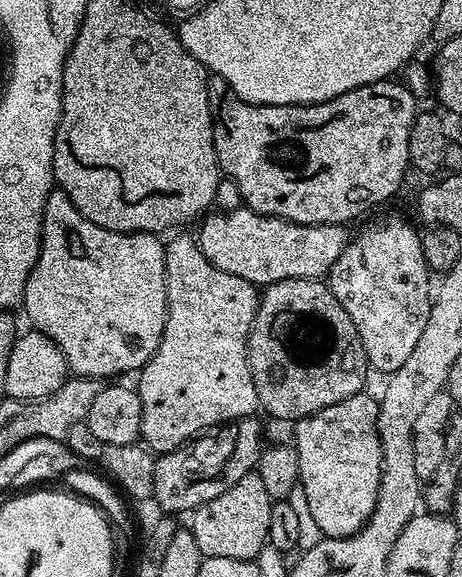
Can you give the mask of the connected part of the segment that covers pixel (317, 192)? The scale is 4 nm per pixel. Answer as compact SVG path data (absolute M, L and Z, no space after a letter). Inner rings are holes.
M211 76L207 82L209 106L215 121L213 138L215 139L215 153L219 159L222 175L228 180L237 182L237 190L241 190L241 198L246 207L252 208L261 216L276 216L286 220L288 224L341 224L350 225L350 220L363 216L374 204L383 204L403 184L403 175L409 172L409 132L413 126L417 113L417 97L414 96L403 82L388 78L378 80L372 84L361 86L357 90L349 90L332 100L320 104L286 104L273 106L272 104L247 104L239 99L239 95L227 85L220 76Z

